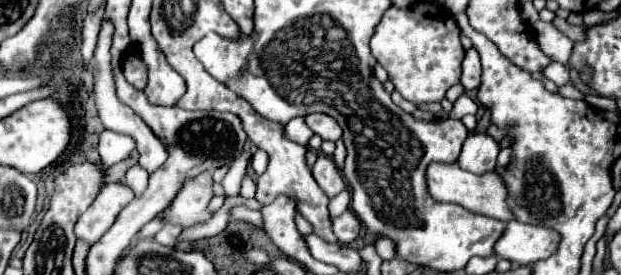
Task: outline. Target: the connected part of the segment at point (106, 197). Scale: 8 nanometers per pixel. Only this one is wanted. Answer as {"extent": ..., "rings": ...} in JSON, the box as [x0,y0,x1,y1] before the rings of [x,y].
{"extent":[76,182,134,244],"rings":[[[116,182],[116,184],[106,184],[94,204],[78,218],[76,222],[76,236],[94,244],[98,236],[102,236],[112,222],[116,220],[118,212],[134,198],[134,192],[130,186]]]}

